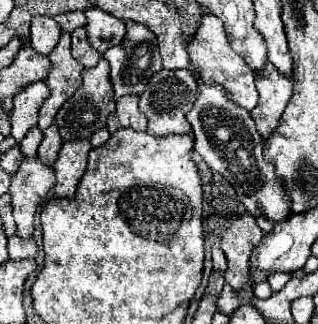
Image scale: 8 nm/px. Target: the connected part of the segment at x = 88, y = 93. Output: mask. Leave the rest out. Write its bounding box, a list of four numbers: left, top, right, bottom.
[55,56,115,142]

